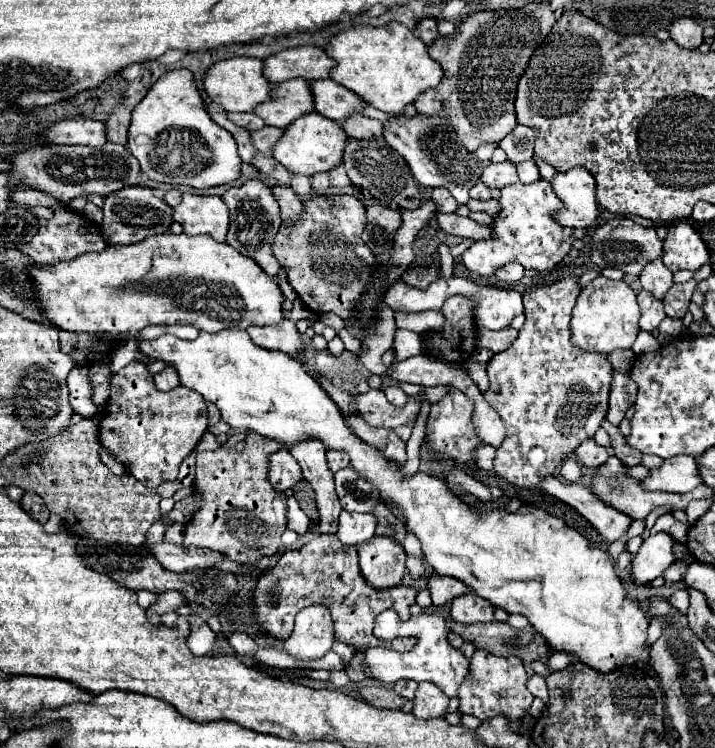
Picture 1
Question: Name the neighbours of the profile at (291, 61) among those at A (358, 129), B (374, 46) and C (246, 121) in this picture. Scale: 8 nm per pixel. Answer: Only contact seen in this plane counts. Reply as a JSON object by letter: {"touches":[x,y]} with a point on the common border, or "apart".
{"A":"apart","B":{"touches":[330,58]},"C":"apart"}

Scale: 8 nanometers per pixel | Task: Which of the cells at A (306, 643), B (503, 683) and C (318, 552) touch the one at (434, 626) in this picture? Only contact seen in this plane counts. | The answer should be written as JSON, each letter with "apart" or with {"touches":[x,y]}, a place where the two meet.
{"A":"apart","B":{"touches":[464,679]},"C":{"touches":[393,648]}}

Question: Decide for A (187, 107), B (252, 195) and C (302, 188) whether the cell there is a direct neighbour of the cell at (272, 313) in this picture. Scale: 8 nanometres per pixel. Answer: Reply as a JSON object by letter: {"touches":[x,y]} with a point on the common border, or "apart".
{"A":"apart","B":{"touches":[250,258]},"C":"apart"}

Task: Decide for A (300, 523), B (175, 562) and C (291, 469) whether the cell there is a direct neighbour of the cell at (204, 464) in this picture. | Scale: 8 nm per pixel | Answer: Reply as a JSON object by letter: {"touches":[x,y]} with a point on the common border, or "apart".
{"A":{"touches":[287,511]},"B":{"touches":[204,548]},"C":{"touches":[268,472]}}

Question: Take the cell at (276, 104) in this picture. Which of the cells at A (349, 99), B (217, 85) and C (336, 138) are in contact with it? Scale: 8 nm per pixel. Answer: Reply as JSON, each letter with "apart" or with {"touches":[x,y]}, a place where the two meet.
{"A":{"touches":[312,95]},"B":{"touches":[264,100]},"C":{"touches":[297,118]}}

